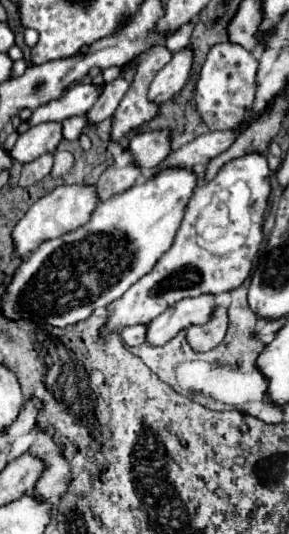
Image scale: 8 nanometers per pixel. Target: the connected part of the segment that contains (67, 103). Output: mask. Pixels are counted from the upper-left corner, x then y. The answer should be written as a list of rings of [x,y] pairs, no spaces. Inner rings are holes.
[[[80,81],[76,85],[72,85],[60,99],[54,99],[42,107],[38,107],[28,123],[22,123],[18,127],[20,133],[24,133],[28,127],[44,123],[44,121],[64,121],[68,117],[74,115],[84,115],[90,111],[90,105],[94,105],[94,101],[98,101],[98,97],[102,95],[104,85],[96,85],[92,81]]]

